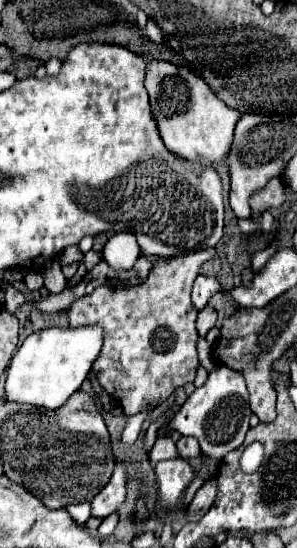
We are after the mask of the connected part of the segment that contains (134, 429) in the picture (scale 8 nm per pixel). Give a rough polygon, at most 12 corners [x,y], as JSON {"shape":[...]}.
{"shape":[[150,410],[136,416],[126,416],[126,442],[134,442],[140,426]]}

